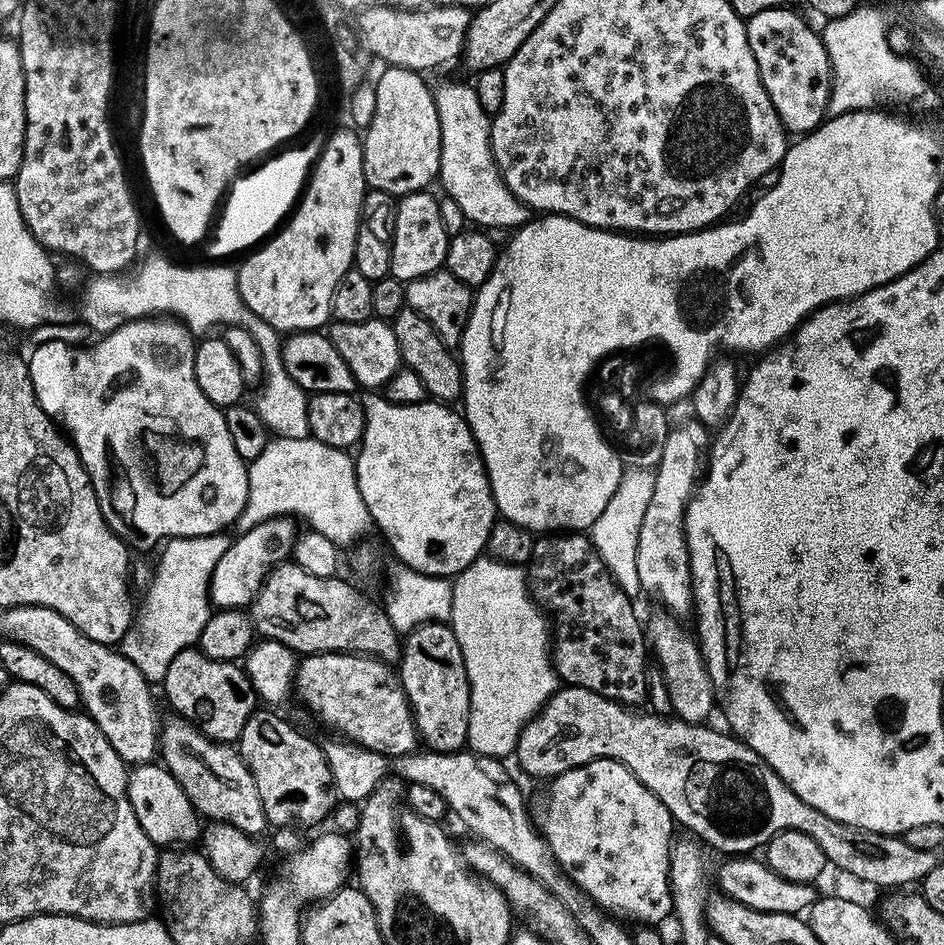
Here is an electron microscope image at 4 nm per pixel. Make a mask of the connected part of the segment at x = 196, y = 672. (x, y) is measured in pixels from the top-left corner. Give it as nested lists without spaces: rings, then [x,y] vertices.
[[[193,646],[177,654],[162,681],[164,696],[173,713],[192,721],[209,739],[219,742],[239,741],[242,726],[257,711],[258,697],[248,673],[239,663],[207,656]]]

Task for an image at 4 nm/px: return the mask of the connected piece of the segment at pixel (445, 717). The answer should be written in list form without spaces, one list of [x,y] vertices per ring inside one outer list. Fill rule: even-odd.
[[[430,621],[420,624],[403,640],[404,653],[400,656],[398,675],[423,747],[434,752],[461,751],[468,742],[470,682],[451,623]]]

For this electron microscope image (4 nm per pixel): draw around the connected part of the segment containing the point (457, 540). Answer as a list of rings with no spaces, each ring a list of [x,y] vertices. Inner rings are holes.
[[[376,390],[365,391],[359,397],[359,402],[364,408],[365,428],[364,436],[358,443],[358,451],[355,453],[354,463],[356,477],[358,478],[358,490],[362,494],[362,502],[366,502],[366,510],[372,515],[373,525],[384,535],[386,543],[392,547],[392,552],[397,556],[399,563],[406,568],[421,572],[424,575],[455,578],[462,570],[466,570],[475,560],[481,559],[487,546],[487,538],[491,528],[498,519],[496,503],[492,497],[492,487],[488,481],[488,471],[484,468],[484,460],[480,457],[480,447],[476,444],[474,434],[470,430],[467,420],[455,407],[444,402],[425,402],[422,404],[395,404],[388,397]]]

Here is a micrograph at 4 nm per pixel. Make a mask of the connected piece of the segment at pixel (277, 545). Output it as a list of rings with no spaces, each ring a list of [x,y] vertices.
[[[271,516],[266,522],[254,526],[250,530],[240,532],[229,543],[226,554],[218,558],[218,566],[214,568],[210,590],[213,605],[217,609],[247,609],[258,590],[266,582],[272,569],[285,563],[291,557],[292,548],[296,545],[298,535],[297,521],[291,516]]]

